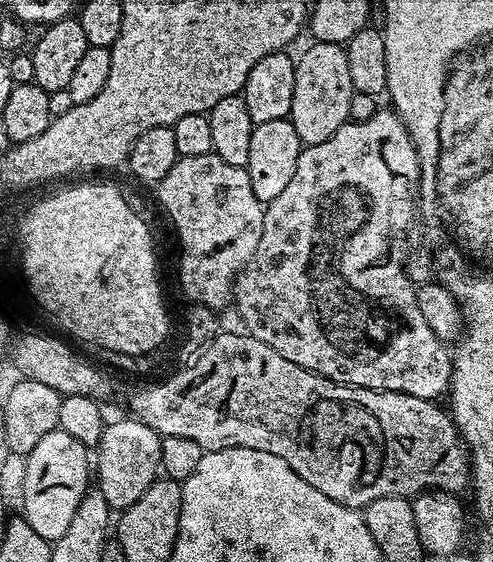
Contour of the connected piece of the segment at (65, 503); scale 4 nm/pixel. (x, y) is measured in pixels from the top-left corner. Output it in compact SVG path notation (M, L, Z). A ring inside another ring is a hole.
M56 430L47 433L36 449L25 456L26 468L22 471L22 511L40 537L48 541L58 540L67 532L80 501L85 497L92 483L91 452L76 441L76 437L68 437L68 433ZM90 483L90 484L89 484Z

